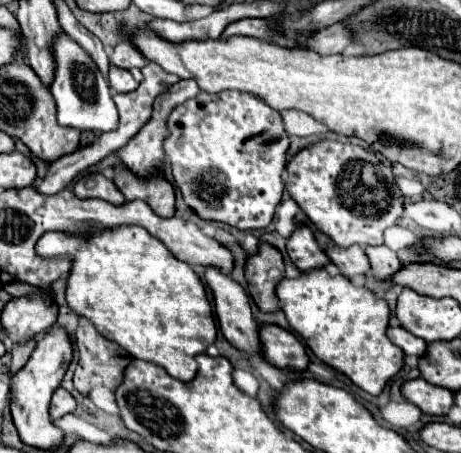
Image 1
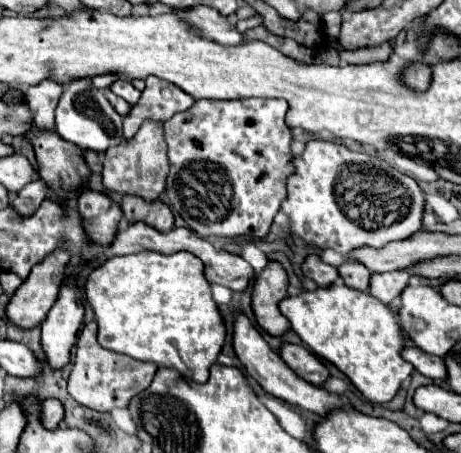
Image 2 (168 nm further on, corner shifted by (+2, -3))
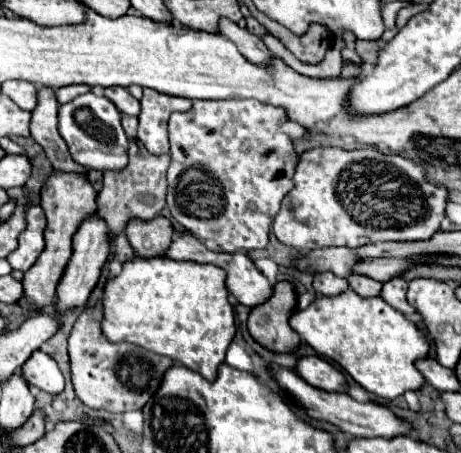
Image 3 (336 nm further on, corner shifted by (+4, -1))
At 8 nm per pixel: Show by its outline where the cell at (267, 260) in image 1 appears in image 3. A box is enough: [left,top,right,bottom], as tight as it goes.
[249,280,301,352]

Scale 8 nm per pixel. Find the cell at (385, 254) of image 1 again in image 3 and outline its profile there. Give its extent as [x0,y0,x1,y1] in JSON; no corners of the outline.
[379,278,415,314]

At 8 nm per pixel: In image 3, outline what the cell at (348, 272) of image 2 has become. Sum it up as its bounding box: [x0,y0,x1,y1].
[347,274,381,298]

